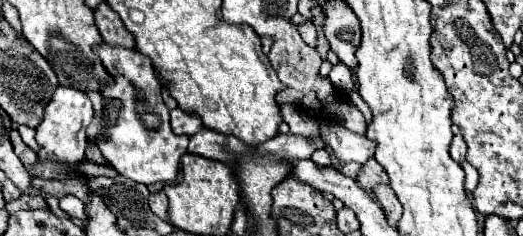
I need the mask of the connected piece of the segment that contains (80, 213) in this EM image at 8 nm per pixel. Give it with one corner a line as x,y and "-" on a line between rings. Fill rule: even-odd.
64,195
64,197
60,197
60,209
62,209
68,217
86,219
84,203
82,203
78,197
74,197
74,195

